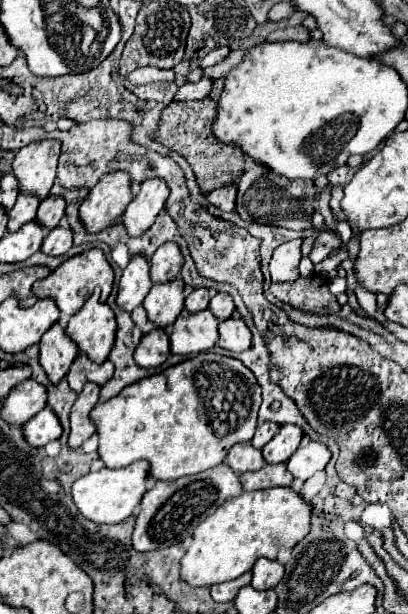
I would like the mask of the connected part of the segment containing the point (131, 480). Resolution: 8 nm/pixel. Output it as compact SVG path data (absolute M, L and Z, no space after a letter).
M138 461L122 469L108 469L104 467L102 471L92 471L84 477L80 477L72 485L72 497L80 513L94 523L120 523L126 517L134 513L134 509L140 505L144 491L148 491L148 481L150 481L150 463L148 461Z

